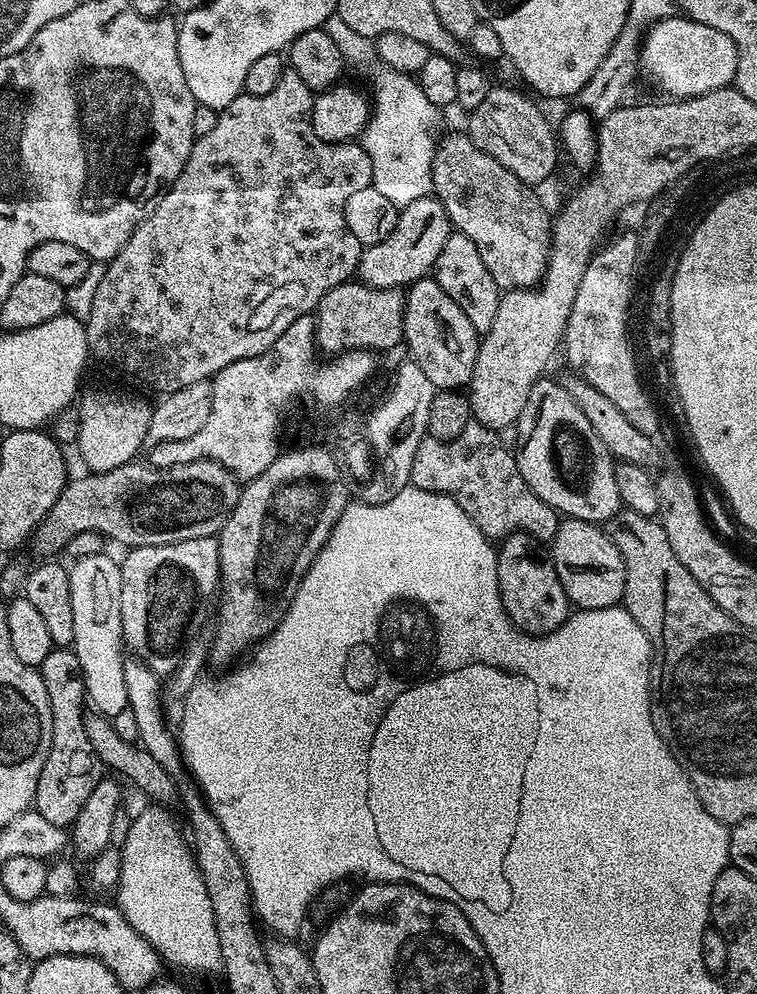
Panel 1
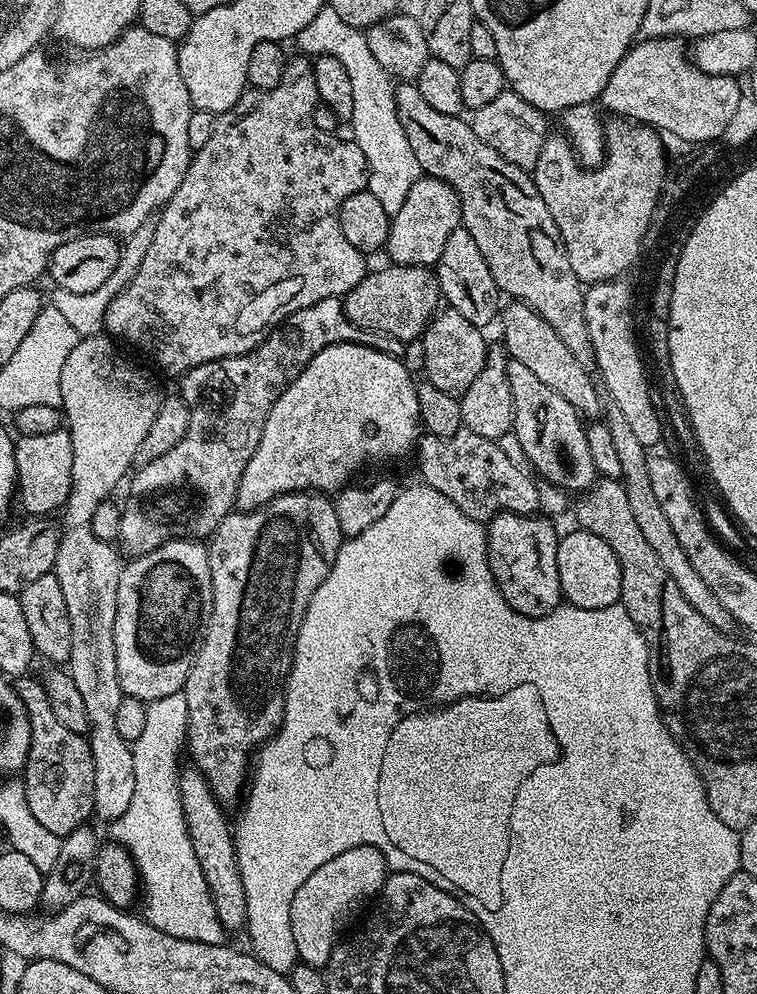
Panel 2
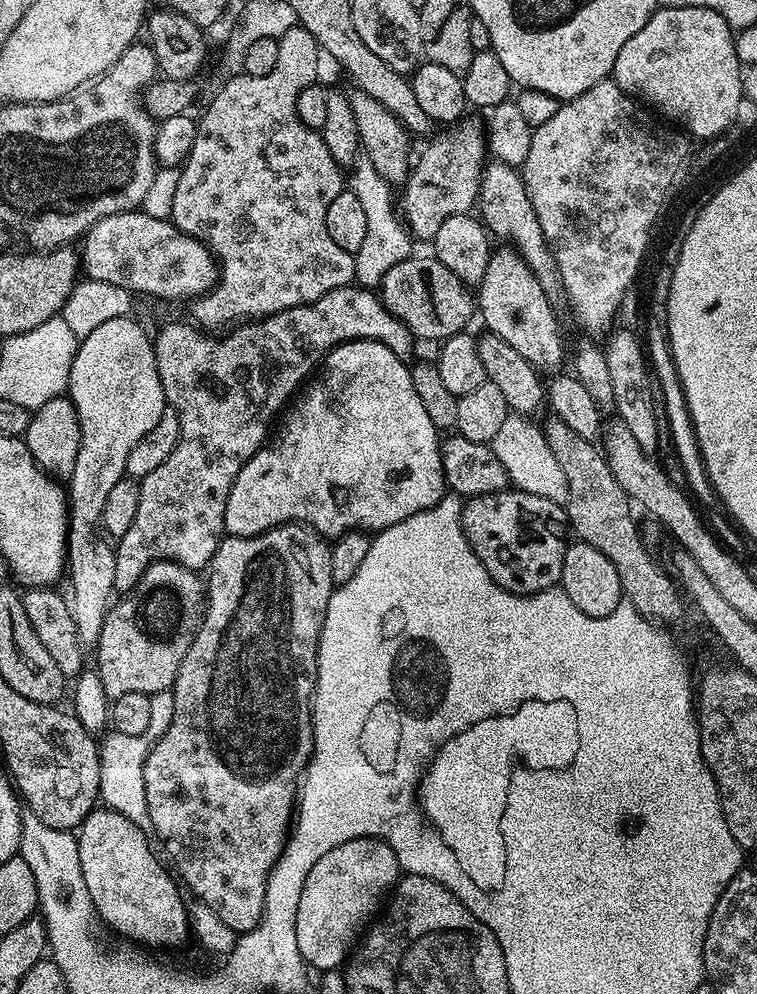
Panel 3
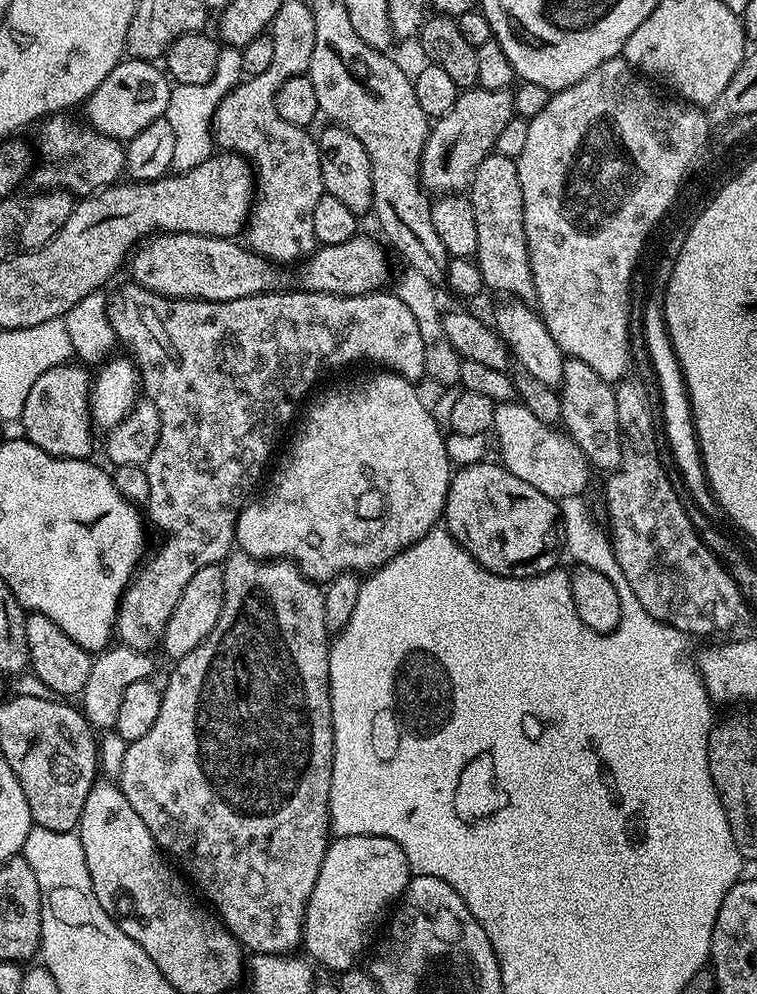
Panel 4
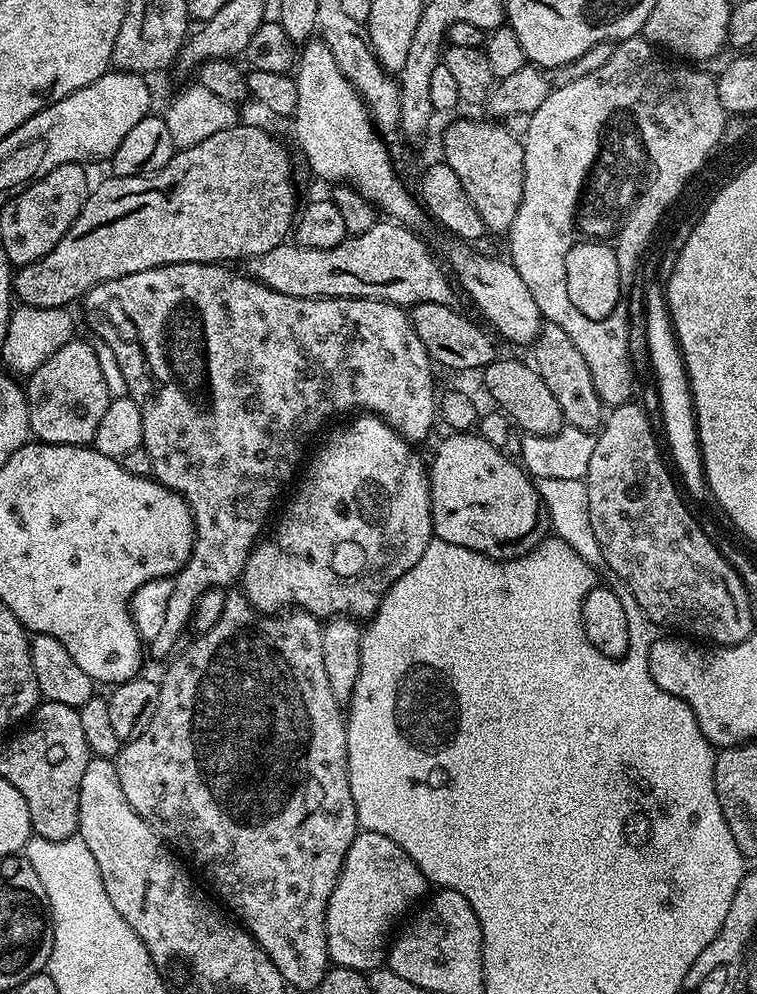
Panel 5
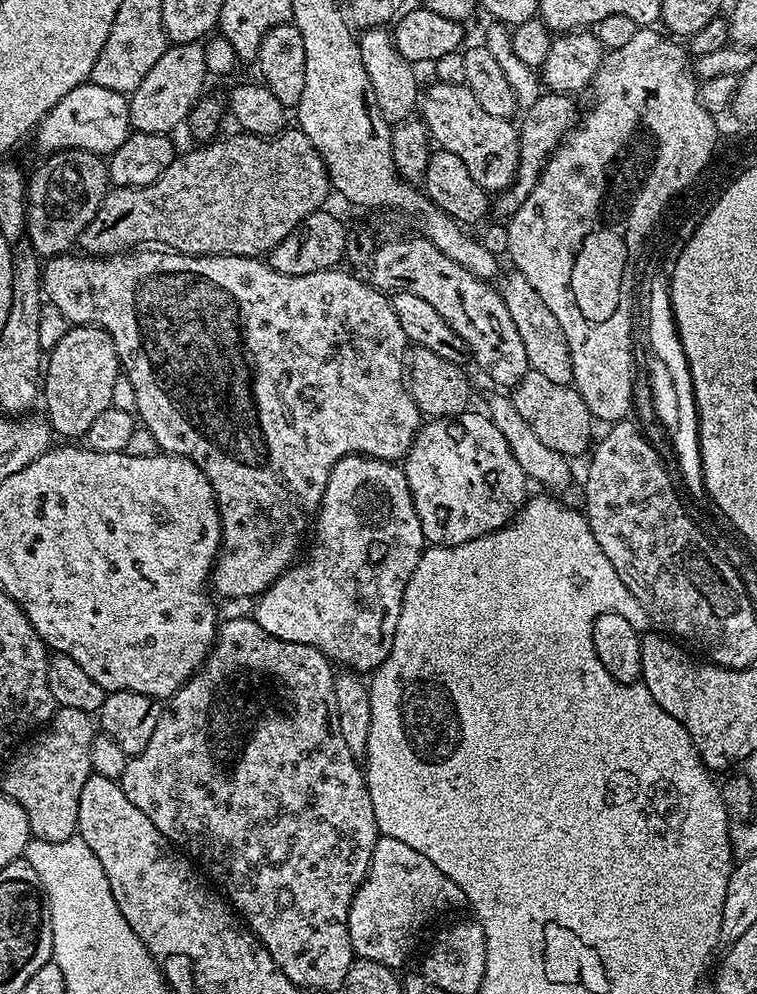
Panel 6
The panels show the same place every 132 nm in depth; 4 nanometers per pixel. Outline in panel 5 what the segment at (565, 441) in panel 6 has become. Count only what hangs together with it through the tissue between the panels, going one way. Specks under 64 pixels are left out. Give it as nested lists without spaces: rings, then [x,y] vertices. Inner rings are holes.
[[[497,358],[482,369],[484,388],[496,399],[496,404],[529,436],[548,436],[560,431],[566,424],[558,398],[550,394],[550,386],[542,382],[540,373],[531,363]]]

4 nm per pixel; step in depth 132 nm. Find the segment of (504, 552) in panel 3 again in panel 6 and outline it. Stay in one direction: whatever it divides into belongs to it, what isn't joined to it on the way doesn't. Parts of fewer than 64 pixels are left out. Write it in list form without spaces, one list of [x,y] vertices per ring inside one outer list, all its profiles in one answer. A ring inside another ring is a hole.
[[[469,410],[421,423],[402,467],[414,498],[414,510],[422,522],[424,539],[437,548],[462,546],[462,542],[498,531],[515,517],[530,496],[528,475],[518,466],[498,426],[483,411]]]

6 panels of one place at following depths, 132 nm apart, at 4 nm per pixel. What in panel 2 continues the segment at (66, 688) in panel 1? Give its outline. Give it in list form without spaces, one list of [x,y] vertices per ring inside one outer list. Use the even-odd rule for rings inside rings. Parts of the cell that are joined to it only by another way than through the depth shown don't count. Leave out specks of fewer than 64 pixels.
[[[35,675],[15,677],[14,683],[18,698],[22,698],[22,706],[26,706],[26,714],[30,718],[30,750],[28,761],[24,763],[22,779],[26,790],[26,802],[30,806],[30,814],[38,818],[38,823],[46,826],[50,834],[66,837],[74,830],[85,827],[89,823],[88,815],[94,812],[94,758],[84,736],[74,734],[74,730],[66,730],[62,722],[58,722],[58,714],[54,714],[54,706],[50,706],[50,698],[46,698],[46,690]]]

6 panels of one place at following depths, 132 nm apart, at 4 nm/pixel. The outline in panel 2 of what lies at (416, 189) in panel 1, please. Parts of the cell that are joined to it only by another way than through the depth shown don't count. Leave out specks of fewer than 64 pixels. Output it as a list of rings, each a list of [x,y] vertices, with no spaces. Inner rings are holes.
[[[323,7],[314,18],[300,31],[299,39],[304,40],[303,51],[313,57],[333,56],[342,62],[346,75],[350,78],[350,87],[354,90],[354,110],[350,121],[351,139],[366,154],[368,163],[367,191],[378,198],[378,202],[391,218],[395,212],[402,210],[402,202],[406,202],[406,194],[410,194],[410,186],[420,179],[422,173],[418,166],[418,158],[414,158],[414,150],[410,150],[410,142],[406,142],[406,130],[402,130],[402,122],[398,122],[396,113],[396,94],[393,77],[389,76],[382,66],[370,54],[368,37],[361,29],[342,22],[336,11]]]

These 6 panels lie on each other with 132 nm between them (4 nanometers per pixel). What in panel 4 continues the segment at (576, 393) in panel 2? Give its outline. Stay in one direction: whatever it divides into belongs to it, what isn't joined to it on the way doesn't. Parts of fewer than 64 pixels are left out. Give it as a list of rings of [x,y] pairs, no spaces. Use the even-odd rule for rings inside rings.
[[[493,154],[477,166],[466,192],[474,210],[474,226],[478,229],[478,246],[474,263],[489,292],[501,292],[504,298],[528,302],[536,295],[530,270],[530,254],[524,225],[522,182],[518,182],[516,161],[511,156]]]

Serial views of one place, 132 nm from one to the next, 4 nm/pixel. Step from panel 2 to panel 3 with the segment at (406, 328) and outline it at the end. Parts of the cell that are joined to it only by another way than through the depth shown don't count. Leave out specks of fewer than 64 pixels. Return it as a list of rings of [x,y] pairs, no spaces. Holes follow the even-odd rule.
[[[413,254],[392,266],[378,286],[378,295],[386,310],[402,321],[417,341],[443,342],[465,331],[472,316],[474,320],[474,296],[468,293],[469,285],[463,284],[458,274],[446,270],[435,255],[427,255]]]

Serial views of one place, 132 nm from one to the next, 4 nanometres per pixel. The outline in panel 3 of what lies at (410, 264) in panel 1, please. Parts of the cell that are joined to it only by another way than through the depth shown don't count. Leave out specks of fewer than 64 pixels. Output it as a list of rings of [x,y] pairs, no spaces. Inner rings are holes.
[[[461,118],[445,127],[441,136],[433,135],[425,143],[429,144],[425,146],[424,153],[417,160],[415,157],[411,165],[408,179],[402,188],[402,220],[417,241],[432,241],[446,218],[454,218],[454,214],[463,212],[471,213],[477,207],[480,176],[486,167],[486,141],[483,123],[479,119],[468,119]]]

